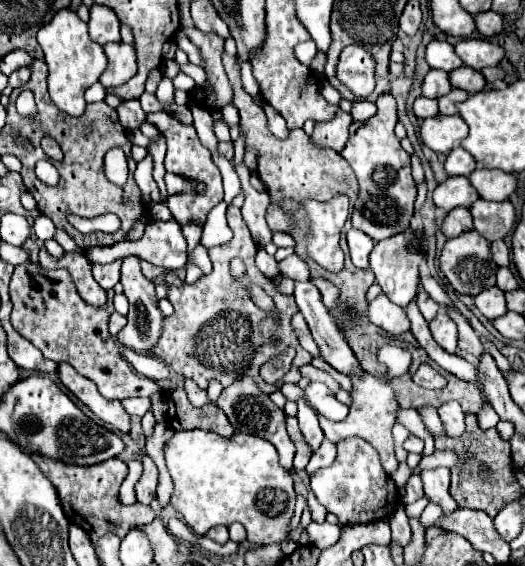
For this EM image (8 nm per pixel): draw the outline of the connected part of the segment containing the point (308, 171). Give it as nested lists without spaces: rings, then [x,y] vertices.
[[[223,52],[223,66],[225,66],[229,82],[233,84],[233,90],[235,90],[233,104],[239,108],[239,114],[241,114],[241,130],[245,132],[245,148],[255,150],[255,154],[257,154],[259,178],[267,184],[267,190],[271,192],[271,202],[281,204],[281,200],[285,200],[285,198],[293,198],[297,202],[303,202],[307,198],[325,202],[337,194],[355,194],[352,196],[354,209],[355,200],[359,194],[359,184],[353,174],[353,168],[343,160],[343,156],[333,150],[317,148],[301,128],[291,130],[289,138],[285,138],[285,140],[275,138],[267,128],[267,118],[265,118],[263,108],[259,104],[255,104],[255,100],[243,90],[241,68],[239,68],[235,56]]]

